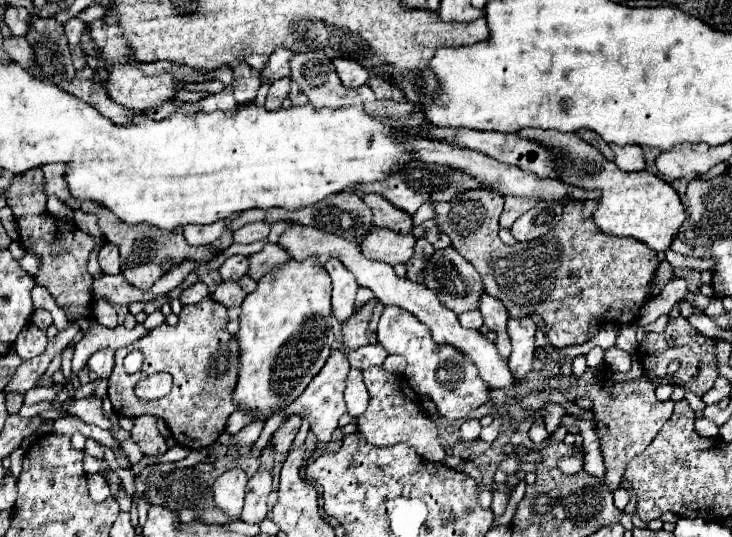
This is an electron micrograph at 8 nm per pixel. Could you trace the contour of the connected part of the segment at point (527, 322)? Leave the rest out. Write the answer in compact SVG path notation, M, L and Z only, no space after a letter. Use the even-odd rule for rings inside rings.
M530 316L524 318L508 318L508 336L512 340L512 354L508 360L508 366L512 368L512 374L522 380L532 372L532 360L534 360L534 332L536 324L530 320Z

